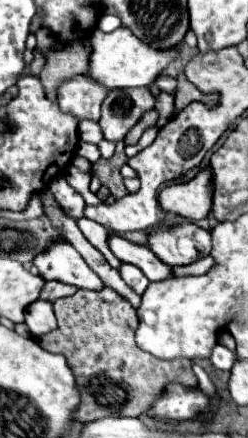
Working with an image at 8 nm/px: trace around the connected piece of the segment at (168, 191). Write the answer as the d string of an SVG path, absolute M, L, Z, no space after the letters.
M201 171L187 183L173 183L159 193L159 207L165 213L189 221L205 219L211 211L211 173Z

